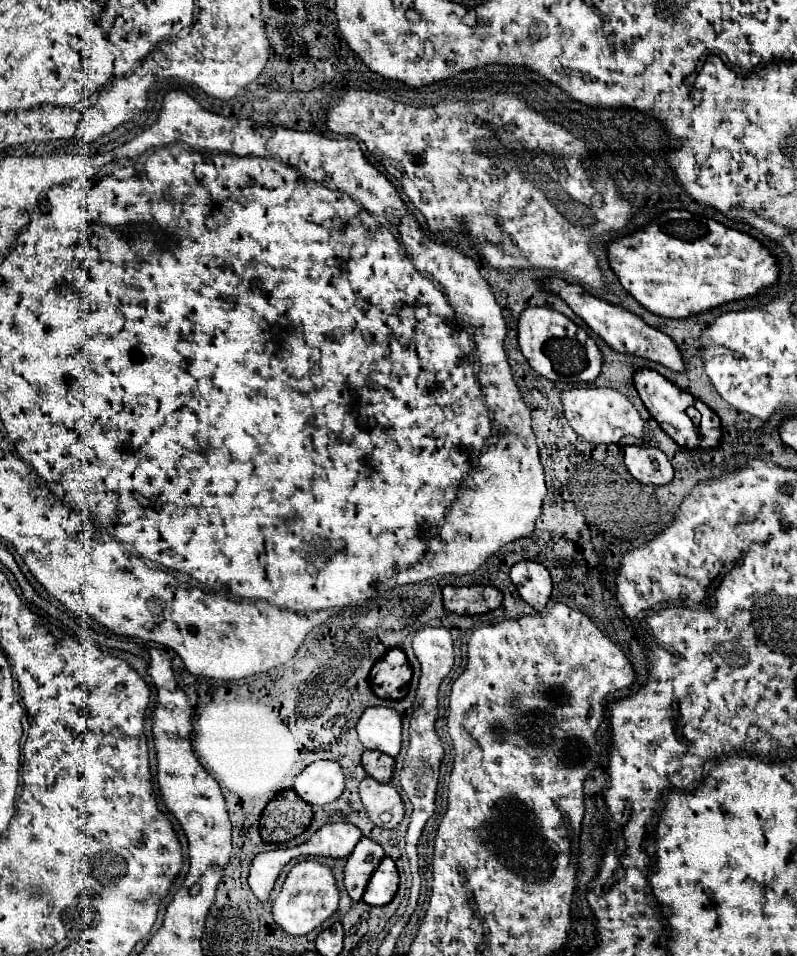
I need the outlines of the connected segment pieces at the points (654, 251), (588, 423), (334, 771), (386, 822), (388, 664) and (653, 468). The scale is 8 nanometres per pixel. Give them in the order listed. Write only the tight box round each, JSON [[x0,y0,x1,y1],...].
[[608,210,780,318],[562,388,644,444],[294,760,344,806],[358,776,404,830],[368,648,412,700],[624,448,674,486]]

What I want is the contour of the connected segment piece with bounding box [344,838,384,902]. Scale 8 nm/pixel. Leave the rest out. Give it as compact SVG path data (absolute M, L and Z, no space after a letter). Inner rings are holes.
M362 838L354 852L348 856L348 862L344 866L344 886L352 902L362 900L366 882L370 880L372 872L384 858L384 850L370 838Z

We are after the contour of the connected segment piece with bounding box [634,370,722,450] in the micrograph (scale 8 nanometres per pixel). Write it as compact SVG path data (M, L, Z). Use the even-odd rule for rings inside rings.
M638 370L636 376L634 376L634 386L644 402L644 406L648 408L648 412L652 414L652 418L660 424L660 428L682 448L688 448L688 450L696 450L696 448L702 448L702 450L712 450L720 444L720 438L722 438L722 426L720 426L720 418L708 408L704 406L704 402L692 398L688 392L682 392L678 390L672 382L668 382L664 376L660 376L658 372L654 370ZM688 408L694 408L700 412L700 420L694 420L690 414L688 414Z

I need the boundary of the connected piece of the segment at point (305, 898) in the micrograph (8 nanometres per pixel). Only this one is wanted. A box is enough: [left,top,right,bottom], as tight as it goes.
[272,862,338,936]

